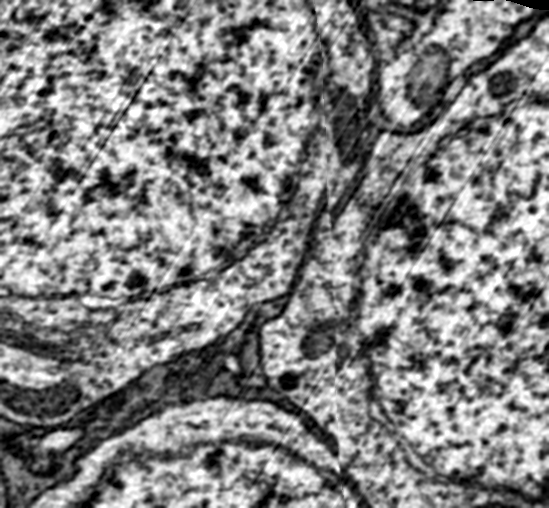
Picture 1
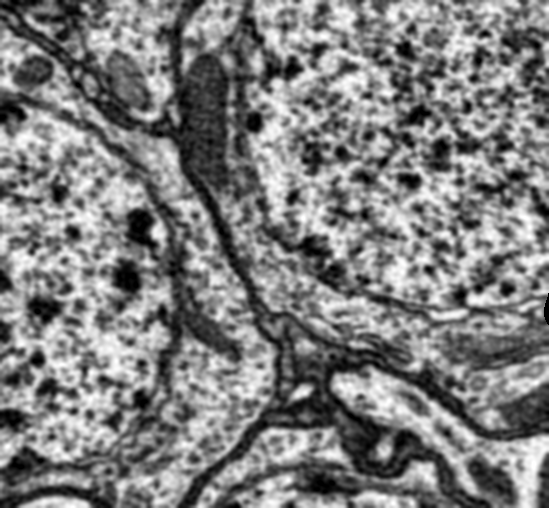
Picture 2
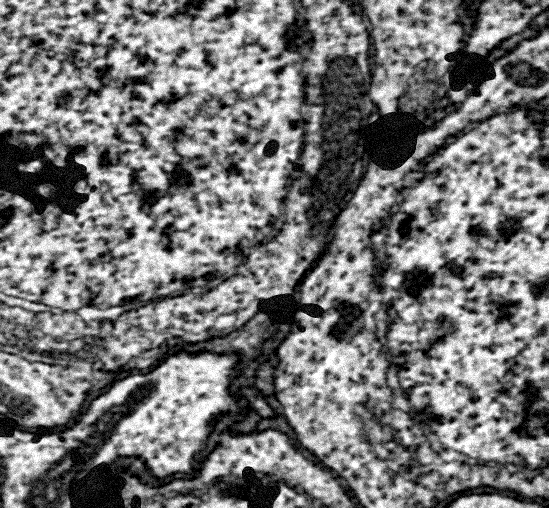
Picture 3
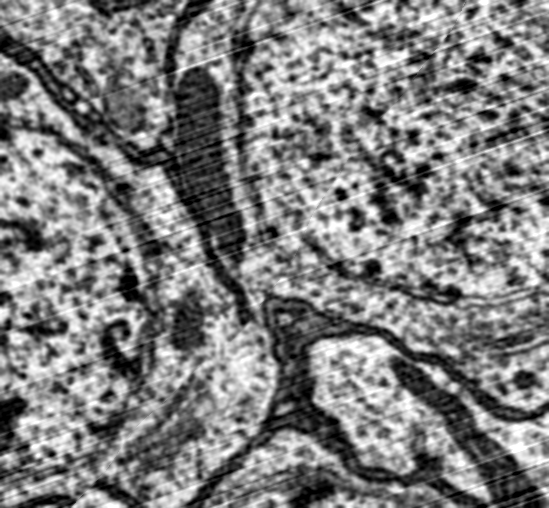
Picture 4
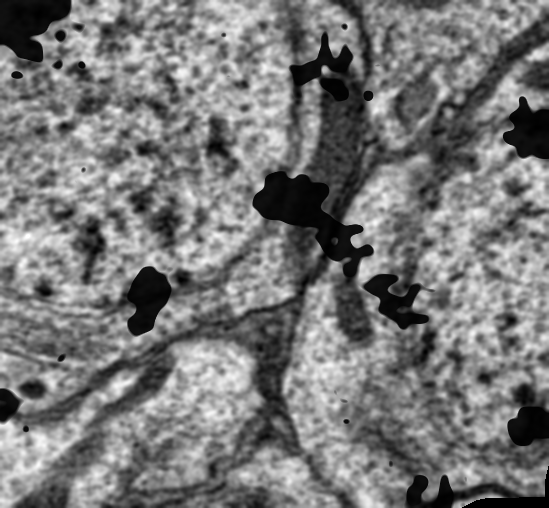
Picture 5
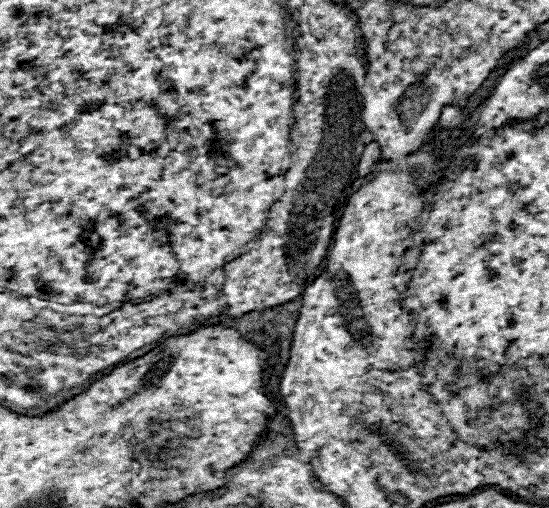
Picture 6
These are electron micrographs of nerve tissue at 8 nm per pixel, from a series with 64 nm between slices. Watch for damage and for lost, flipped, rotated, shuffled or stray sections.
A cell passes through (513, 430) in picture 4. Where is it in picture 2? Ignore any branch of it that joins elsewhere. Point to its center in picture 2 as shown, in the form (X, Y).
(508, 475)

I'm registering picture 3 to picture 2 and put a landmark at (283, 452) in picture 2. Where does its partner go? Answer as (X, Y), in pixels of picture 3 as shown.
(265, 452)

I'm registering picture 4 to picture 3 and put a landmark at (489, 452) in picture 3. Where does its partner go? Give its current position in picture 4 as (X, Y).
(50, 462)

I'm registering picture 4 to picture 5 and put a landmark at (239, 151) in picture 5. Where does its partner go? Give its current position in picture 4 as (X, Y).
(300, 161)

